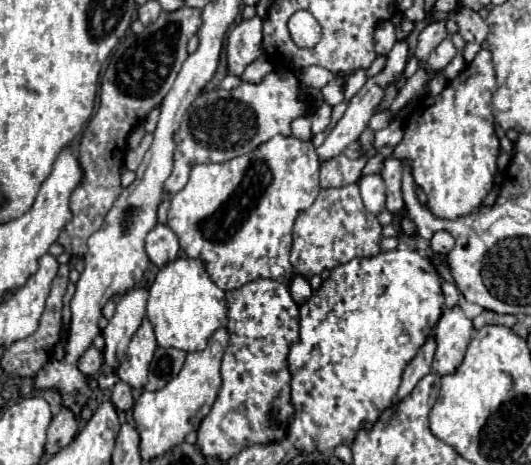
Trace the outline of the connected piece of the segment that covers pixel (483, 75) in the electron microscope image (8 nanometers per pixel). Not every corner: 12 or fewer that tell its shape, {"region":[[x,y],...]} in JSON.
{"region":[[488,50],[424,96],[394,158],[434,216],[476,212],[500,142]]}

